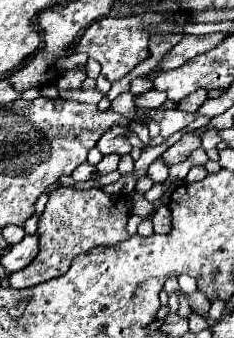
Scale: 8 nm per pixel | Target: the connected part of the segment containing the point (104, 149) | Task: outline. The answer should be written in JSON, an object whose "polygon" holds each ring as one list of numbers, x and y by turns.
{"polygon":[[113,126,111,130,107,130,101,140,97,142,97,148,101,150,101,154,119,154,125,156,131,152,131,144,127,140,129,128,125,126]]}

